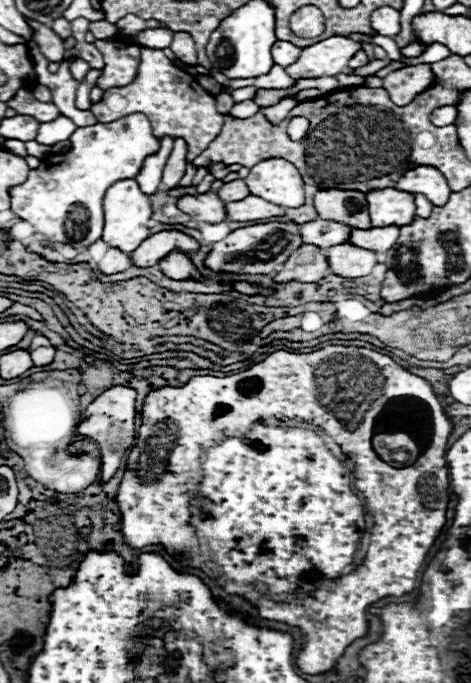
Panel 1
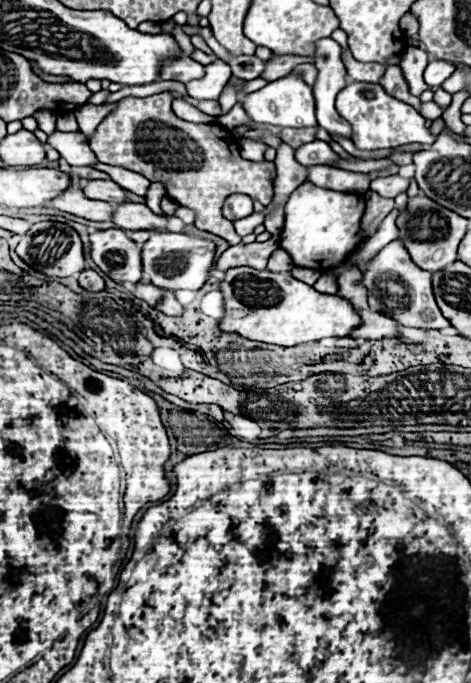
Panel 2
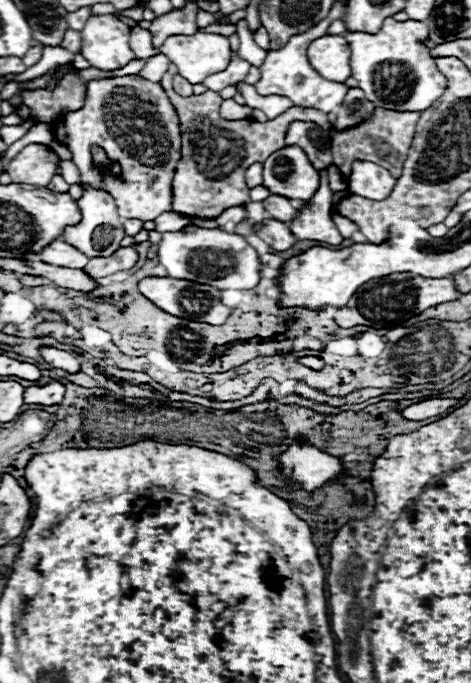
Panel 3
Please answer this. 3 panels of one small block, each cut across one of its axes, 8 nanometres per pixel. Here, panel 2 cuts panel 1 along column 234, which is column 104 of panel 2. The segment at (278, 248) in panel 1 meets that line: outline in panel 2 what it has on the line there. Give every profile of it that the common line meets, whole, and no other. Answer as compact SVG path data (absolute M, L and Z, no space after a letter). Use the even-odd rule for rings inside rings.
M120 228L90 234L90 256L114 282L136 284L142 278L140 246L132 242Z

